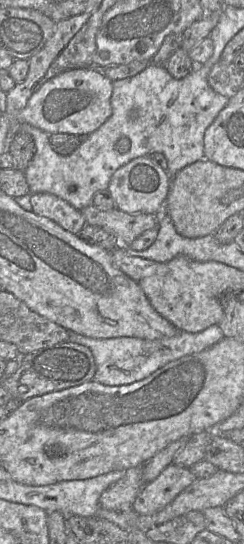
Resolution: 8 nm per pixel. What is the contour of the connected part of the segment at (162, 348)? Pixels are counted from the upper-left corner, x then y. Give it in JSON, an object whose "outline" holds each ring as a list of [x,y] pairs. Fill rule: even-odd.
{"outline":[[[212,325],[197,333],[178,332],[172,337],[156,340],[136,337],[97,339],[70,332],[68,341],[84,345],[91,350],[96,363],[93,381],[109,386],[120,386],[140,381],[169,362],[201,352],[223,338],[224,335],[219,326]]]}

